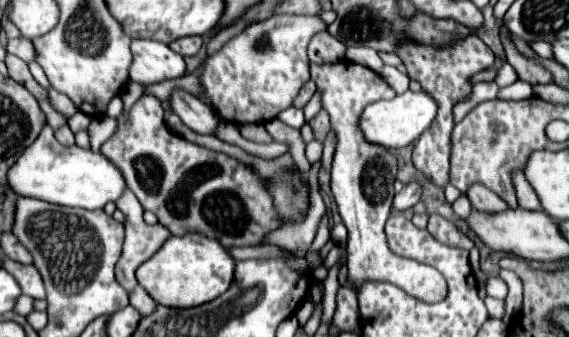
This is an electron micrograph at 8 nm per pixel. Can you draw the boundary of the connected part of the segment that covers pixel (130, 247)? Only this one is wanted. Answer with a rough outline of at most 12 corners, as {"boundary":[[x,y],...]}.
{"boundary":[[132,190],[116,206],[126,214],[126,240],[116,280],[136,288],[136,268],[172,236],[166,226],[148,226]]}

